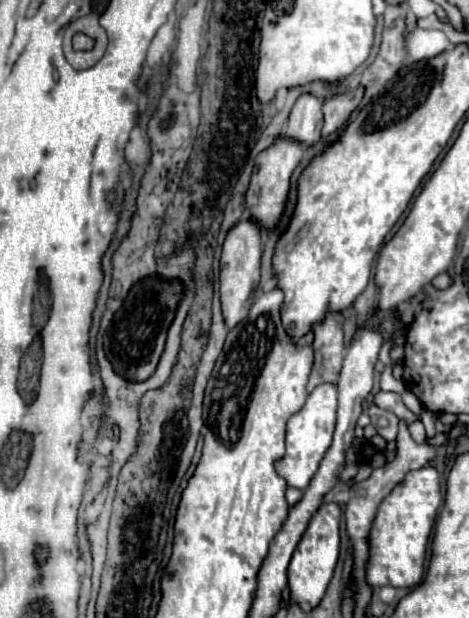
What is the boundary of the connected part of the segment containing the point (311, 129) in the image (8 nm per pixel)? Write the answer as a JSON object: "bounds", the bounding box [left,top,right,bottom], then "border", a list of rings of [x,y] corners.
{"bounds":[285,94,323,146],"border":[[[303,94],[291,110],[285,136],[305,146],[313,146],[321,140],[321,126],[323,126],[321,100],[311,94]]]}

